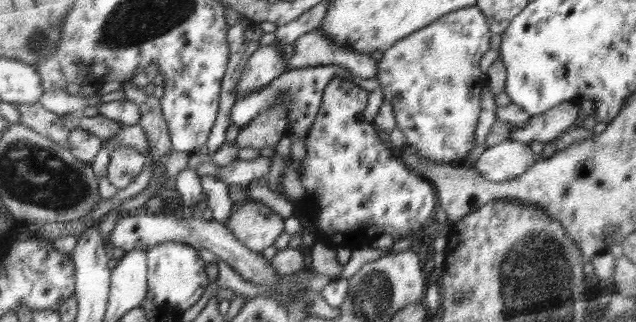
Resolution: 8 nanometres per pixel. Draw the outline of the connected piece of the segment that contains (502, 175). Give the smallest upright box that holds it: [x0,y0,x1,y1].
[472,139,538,183]

